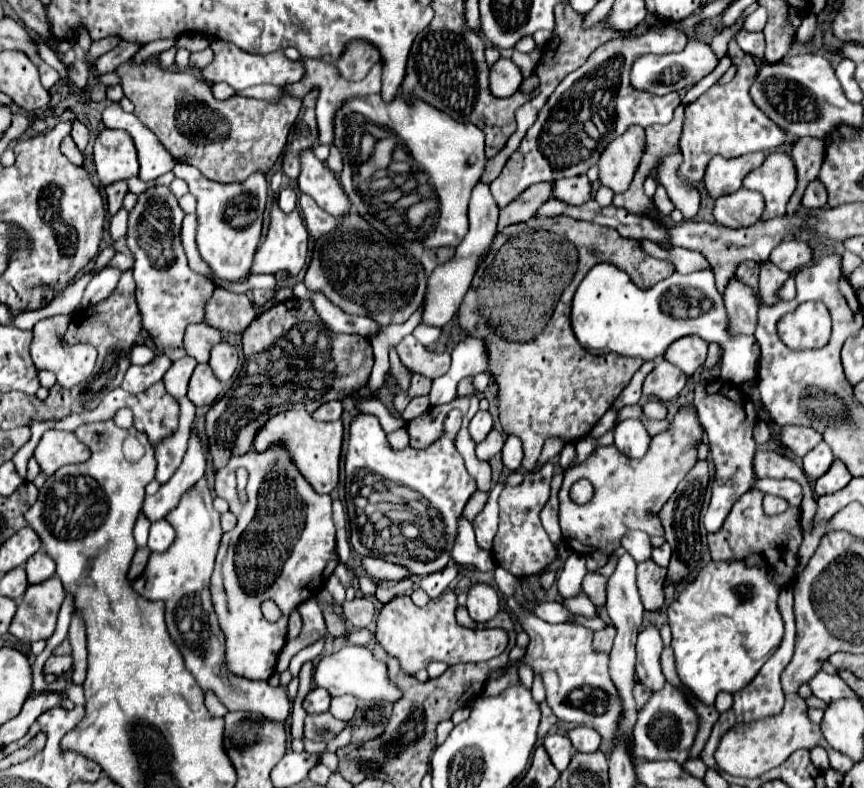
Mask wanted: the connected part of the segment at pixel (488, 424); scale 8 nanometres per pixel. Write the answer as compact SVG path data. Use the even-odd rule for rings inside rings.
M478 411L478 413L472 417L470 427L468 427L470 437L472 437L476 443L480 443L480 441L490 433L490 429L492 429L492 417L490 417L488 411Z

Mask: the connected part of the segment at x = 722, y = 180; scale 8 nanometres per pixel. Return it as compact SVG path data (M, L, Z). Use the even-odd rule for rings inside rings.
M748 153L746 157L736 157L736 159L724 159L724 157L714 157L708 163L706 175L704 175L704 185L708 189L708 195L712 199L718 199L722 195L734 193L742 187L742 179L762 165L766 159L764 153Z

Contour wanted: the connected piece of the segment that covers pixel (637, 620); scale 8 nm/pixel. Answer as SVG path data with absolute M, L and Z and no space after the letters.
M624 553L618 563L614 573L608 577L606 583L606 611L608 617L612 621L612 625L616 627L616 639L614 639L614 649L610 653L610 675L614 685L618 687L622 705L624 705L624 715L622 715L622 725L620 725L620 735L622 739L630 739L632 727L636 723L636 713L634 713L634 697L632 697L632 689L634 689L634 663L636 663L636 639L638 633L642 629L642 615L644 615L644 607L636 589L636 561Z

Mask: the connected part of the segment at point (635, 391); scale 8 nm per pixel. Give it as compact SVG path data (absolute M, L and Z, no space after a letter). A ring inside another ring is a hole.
M646 361L638 371L636 371L636 375L632 377L632 381L628 383L628 387L618 395L618 399L614 401L614 407L616 409L622 409L624 405L632 405L632 403L638 403L640 401L640 397L642 397L642 381L644 381L644 377L654 369L654 361Z

